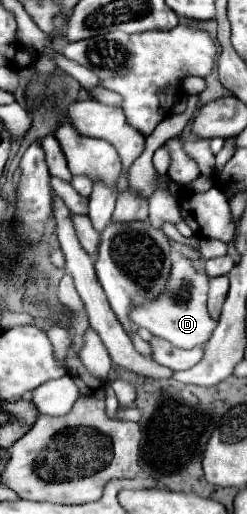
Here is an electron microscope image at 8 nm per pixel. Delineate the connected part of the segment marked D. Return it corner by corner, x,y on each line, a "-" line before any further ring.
178,259
172,265
168,293
150,301
150,305
132,309
130,319
138,327
146,327
152,335
170,341
174,347
180,349
204,347
212,337
212,331
216,329
216,321
210,319
206,311
206,293
208,293
208,277
204,273
198,273
188,259

